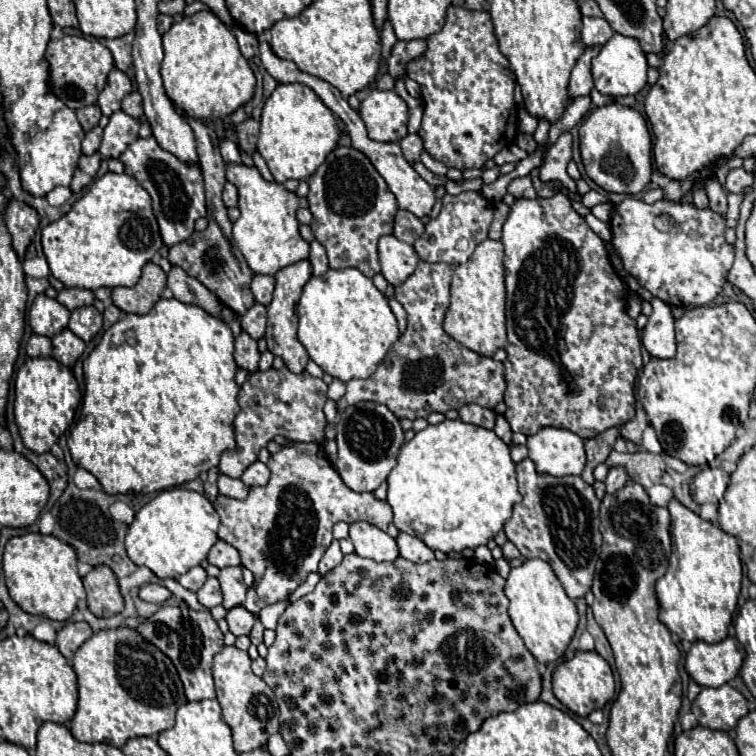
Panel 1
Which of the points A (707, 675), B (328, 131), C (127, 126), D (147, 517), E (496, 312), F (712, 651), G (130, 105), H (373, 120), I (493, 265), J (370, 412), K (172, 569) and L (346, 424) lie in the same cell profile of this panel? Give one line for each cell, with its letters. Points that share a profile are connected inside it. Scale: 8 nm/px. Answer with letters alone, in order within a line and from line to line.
A F
B
C
D K
E I
G
H
J L

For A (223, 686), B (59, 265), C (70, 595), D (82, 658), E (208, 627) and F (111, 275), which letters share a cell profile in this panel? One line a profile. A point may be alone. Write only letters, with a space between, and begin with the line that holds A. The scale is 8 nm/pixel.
A
B F
C
D
E

